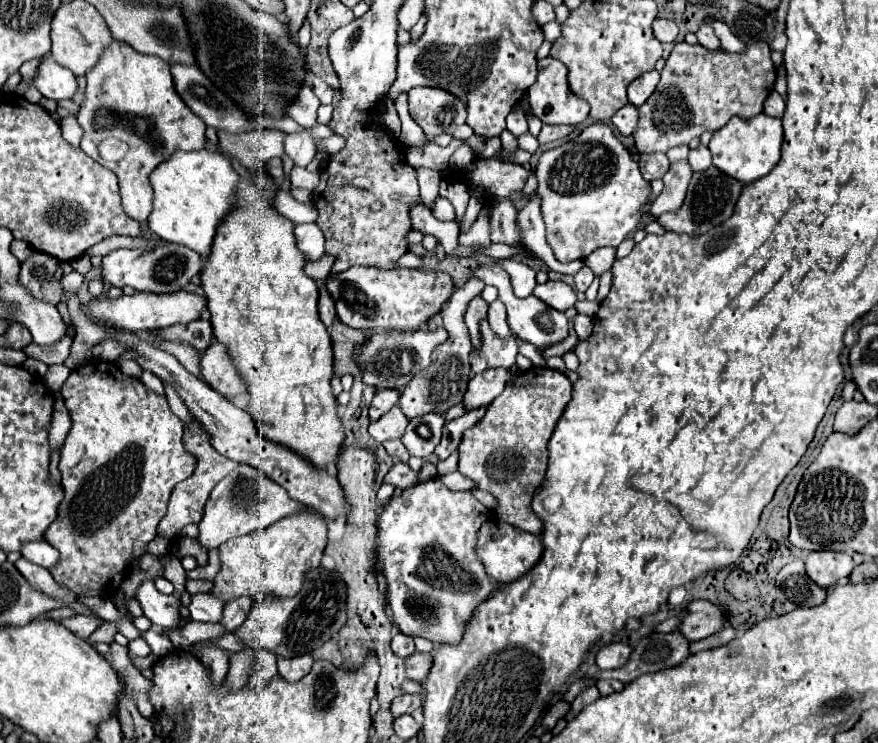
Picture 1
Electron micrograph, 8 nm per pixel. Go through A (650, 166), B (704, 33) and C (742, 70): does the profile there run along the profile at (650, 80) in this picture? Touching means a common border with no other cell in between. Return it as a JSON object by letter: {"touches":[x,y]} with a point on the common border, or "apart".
{"A":"apart","B":"apart","C":{"touches":[652,92]}}

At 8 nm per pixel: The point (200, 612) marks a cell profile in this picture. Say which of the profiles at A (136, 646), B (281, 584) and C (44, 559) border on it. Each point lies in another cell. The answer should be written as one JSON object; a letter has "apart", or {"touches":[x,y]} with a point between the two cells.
{"A":"apart","B":{"touches":[219,598]},"C":"apart"}

